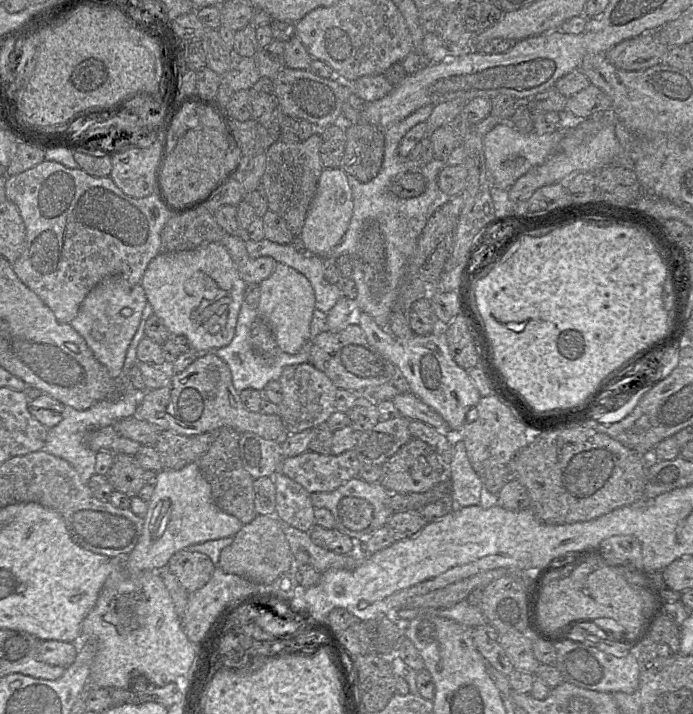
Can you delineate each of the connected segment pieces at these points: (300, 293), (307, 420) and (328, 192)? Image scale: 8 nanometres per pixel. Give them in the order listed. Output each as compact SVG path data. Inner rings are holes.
M277 263L273 273L259 283L258 315L269 325L279 348L287 354L297 354L310 335L315 307L315 293L309 280L295 269Z
M311 363L286 366L278 381L282 390L282 400L278 404L278 415L289 434L320 427L336 411L337 387L325 373Z
M341 167L324 168L299 236L307 252L319 257L327 256L329 251L341 242L349 227L352 214L353 197L347 174Z

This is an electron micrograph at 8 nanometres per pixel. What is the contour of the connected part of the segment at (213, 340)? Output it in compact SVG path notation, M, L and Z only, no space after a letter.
M214 242L202 244L192 250L159 253L150 261L141 280L153 314L162 321L172 336L185 336L191 348L200 355L225 347L232 341L246 285L225 247Z

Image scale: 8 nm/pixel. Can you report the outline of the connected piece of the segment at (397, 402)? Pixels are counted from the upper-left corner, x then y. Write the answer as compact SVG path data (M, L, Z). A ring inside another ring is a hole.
M410 391L395 396L392 401L401 416L422 421L442 431L449 430L441 415Z

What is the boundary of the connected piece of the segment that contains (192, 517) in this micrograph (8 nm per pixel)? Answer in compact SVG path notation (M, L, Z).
M198 461L179 470L162 469L156 475L140 538L133 550L120 561L129 573L163 570L167 568L170 557L186 546L234 537L242 525L238 518L216 506L211 487L201 474Z

